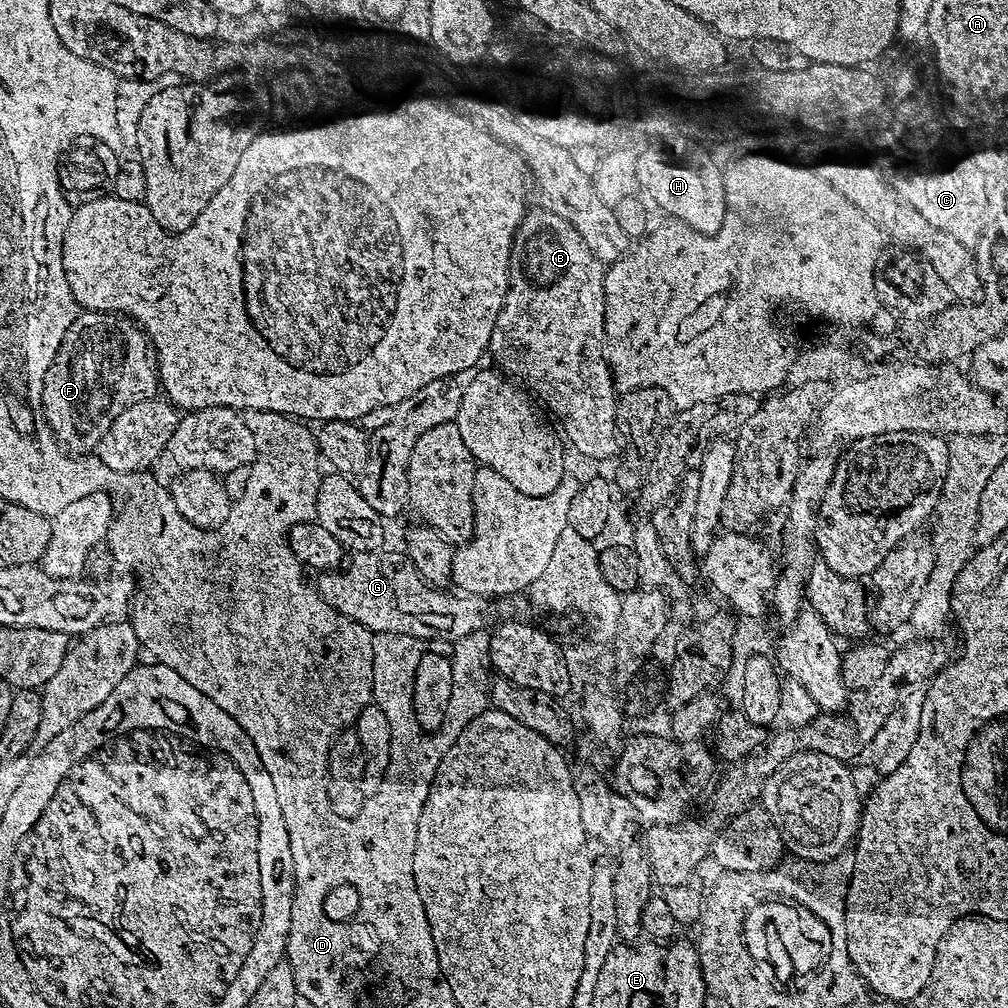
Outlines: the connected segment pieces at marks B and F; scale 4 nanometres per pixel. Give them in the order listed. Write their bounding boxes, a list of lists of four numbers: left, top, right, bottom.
[[490,211,622,460],[42,311,160,454]]

